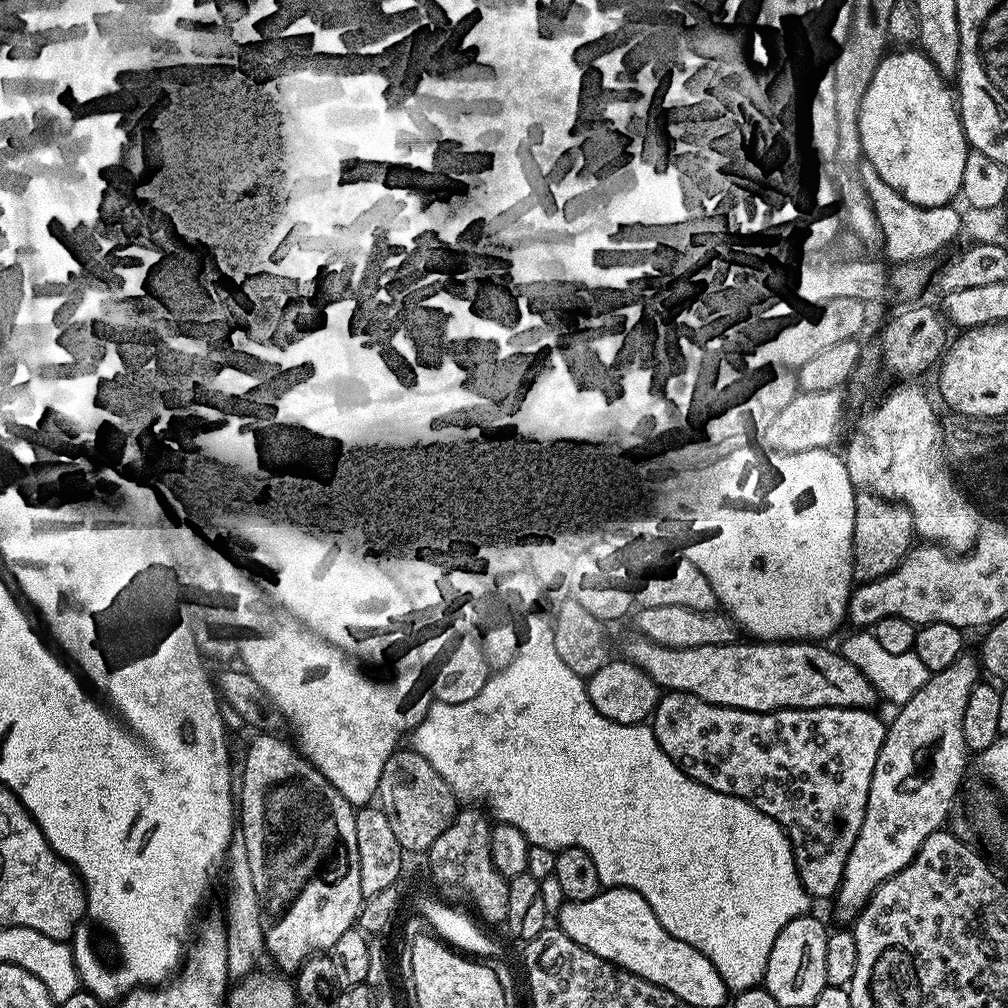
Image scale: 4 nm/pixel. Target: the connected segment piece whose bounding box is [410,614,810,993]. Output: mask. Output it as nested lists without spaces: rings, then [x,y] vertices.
[[[528,614],[523,617],[522,635],[517,648],[516,657],[501,672],[492,672],[486,686],[470,698],[470,702],[447,704],[441,700],[429,703],[426,714],[419,726],[410,734],[410,748],[426,758],[445,780],[447,786],[453,791],[457,801],[471,802],[476,806],[489,804],[492,807],[491,815],[497,821],[518,826],[522,834],[526,834],[531,845],[546,846],[553,850],[561,848],[581,848],[594,858],[594,866],[598,866],[598,878],[604,888],[629,888],[642,898],[654,910],[658,922],[674,938],[694,946],[718,970],[718,974],[726,982],[726,986],[733,992],[744,992],[748,988],[755,988],[763,981],[766,974],[766,962],[770,958],[770,950],[774,950],[774,938],[778,938],[780,931],[794,918],[805,915],[809,911],[810,897],[808,891],[802,886],[796,869],[796,859],[792,853],[792,844],[784,828],[774,818],[762,814],[750,802],[737,796],[722,794],[718,790],[710,790],[698,782],[694,782],[679,766],[670,759],[658,746],[651,727],[643,724],[619,724],[610,722],[594,706],[588,697],[588,686],[585,677],[574,674],[566,662],[558,655],[554,647],[554,630],[552,620],[541,614]]]

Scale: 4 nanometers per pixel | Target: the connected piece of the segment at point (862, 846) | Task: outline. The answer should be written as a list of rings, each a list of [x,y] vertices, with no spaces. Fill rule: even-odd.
[[[965,654],[946,670],[931,673],[924,684],[887,725],[878,762],[870,778],[870,798],[866,818],[854,850],[846,862],[834,903],[836,912],[848,922],[855,921],[869,898],[898,870],[916,857],[922,842],[941,831],[952,812],[952,803],[960,792],[970,753],[962,734],[962,717],[970,690],[981,679],[982,665],[975,655]]]

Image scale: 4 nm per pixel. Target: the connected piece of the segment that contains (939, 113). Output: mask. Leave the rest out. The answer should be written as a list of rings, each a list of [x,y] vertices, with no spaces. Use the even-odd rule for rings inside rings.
[[[912,46],[892,50],[885,55],[874,74],[870,110],[858,114],[858,134],[862,138],[864,160],[878,170],[886,186],[898,190],[907,200],[923,208],[952,204],[960,196],[962,173],[970,151],[960,121],[958,100],[953,89],[952,92],[948,89],[948,84],[949,81],[936,69],[934,62],[930,62],[925,52]]]

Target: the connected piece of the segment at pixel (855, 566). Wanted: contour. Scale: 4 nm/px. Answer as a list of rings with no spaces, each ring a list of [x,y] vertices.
[[[857,491],[852,535],[852,574],[860,584],[874,583],[895,570],[914,547],[912,515],[904,504]]]

